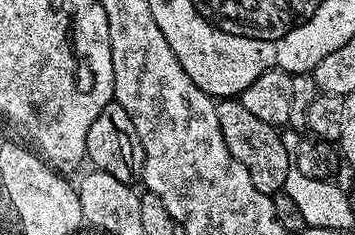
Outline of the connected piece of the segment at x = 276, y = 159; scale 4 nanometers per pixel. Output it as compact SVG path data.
M237 97L223 98L215 101L216 120L220 120L220 132L224 136L224 144L228 144L228 152L244 168L248 168L248 176L252 176L252 184L260 188L260 192L275 195L285 187L288 170L292 165L292 150L284 144L282 134L272 124L264 124L257 116L252 116L248 108Z

